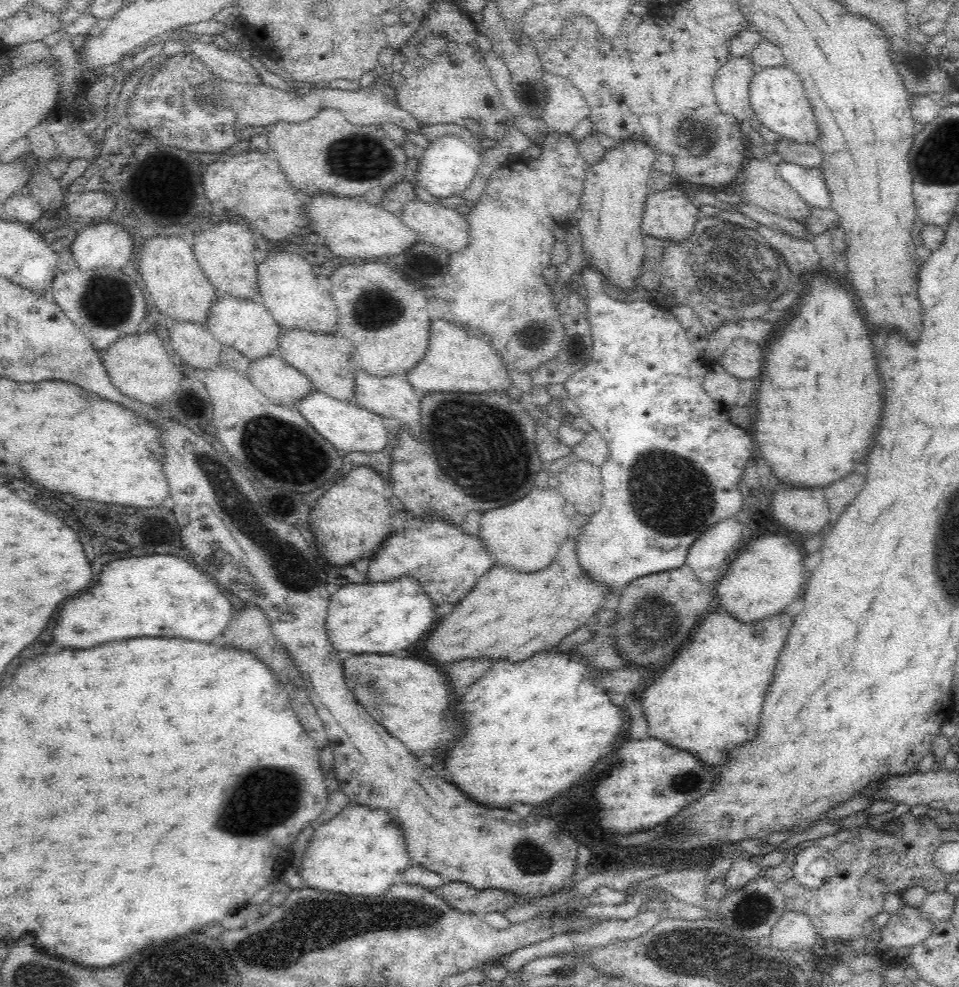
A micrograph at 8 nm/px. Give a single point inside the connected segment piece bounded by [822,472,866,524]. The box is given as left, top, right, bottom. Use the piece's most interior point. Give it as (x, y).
(838, 495)

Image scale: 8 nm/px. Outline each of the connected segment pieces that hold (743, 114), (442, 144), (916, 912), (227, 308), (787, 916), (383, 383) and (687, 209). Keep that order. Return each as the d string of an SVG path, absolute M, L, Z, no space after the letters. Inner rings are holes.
M748 55L734 56L718 69L713 82L718 108L740 123L749 121L755 115L749 101L749 82L755 72Z
M446 134L430 141L428 147L419 152L419 163L416 168L416 179L432 196L449 199L462 194L474 177L481 162L480 152L462 137Z
M903 904L897 914L891 915L888 924L881 928L879 941L892 948L911 948L932 932L933 924L918 907Z
M223 294L218 302L209 308L205 327L218 344L236 349L250 360L276 354L280 334L282 334L280 326L272 320L272 315L261 301L248 302L248 300L239 300Z
M786 910L772 928L769 940L774 948L792 954L810 950L818 937L808 915Z
M355 368L354 377L356 377L356 380L353 404L379 414L386 418L387 421L391 418L400 418L400 420L404 420L402 424L410 429L410 434L418 436L418 430L420 430L421 394L416 392L406 379L402 378L401 375L391 375L384 378L374 377L360 368Z
M670 186L664 189L651 189L647 194L642 217L642 233L654 238L671 242L682 242L694 232L694 226L701 217L699 208L680 190Z

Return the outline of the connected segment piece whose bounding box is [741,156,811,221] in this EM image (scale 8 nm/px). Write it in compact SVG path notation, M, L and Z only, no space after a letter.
M749 156L742 171L744 202L792 220L804 220L811 207L778 174L777 164Z

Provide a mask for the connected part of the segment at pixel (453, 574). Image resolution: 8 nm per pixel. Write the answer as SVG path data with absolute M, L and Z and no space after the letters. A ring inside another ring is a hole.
M402 510L392 516L392 524L400 528L400 532L392 532L380 550L368 560L370 568L367 574L370 582L386 582L398 576L412 576L422 584L430 600L442 606L456 604L460 598L464 598L476 584L476 578L480 578L496 564L478 536L470 536L462 528L442 522L442 519L430 517L418 520Z

